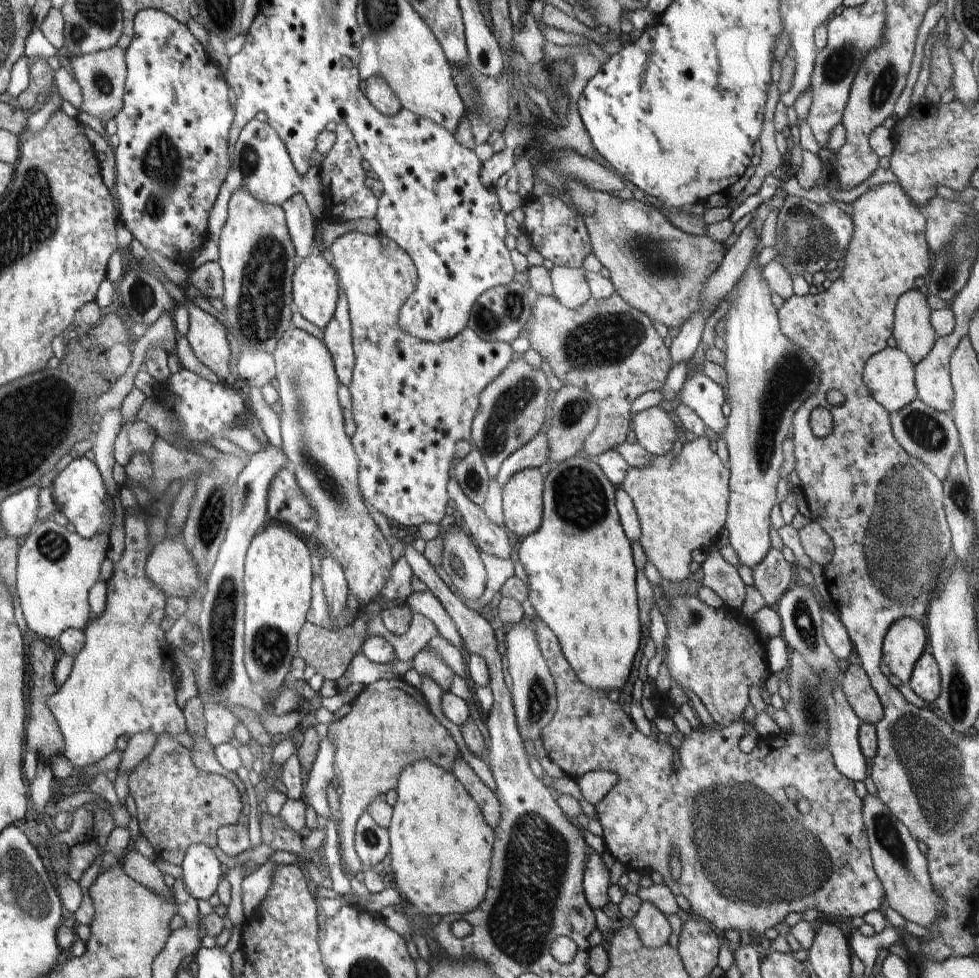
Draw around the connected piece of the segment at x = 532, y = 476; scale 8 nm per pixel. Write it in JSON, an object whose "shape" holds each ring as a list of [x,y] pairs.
{"shape":[[[538,469],[516,472],[503,488],[503,517],[507,531],[525,537],[536,532],[543,517],[544,479]]]}

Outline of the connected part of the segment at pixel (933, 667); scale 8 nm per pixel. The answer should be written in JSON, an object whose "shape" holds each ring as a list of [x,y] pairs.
{"shape":[[[928,649],[916,661],[909,686],[914,694],[920,696],[926,702],[935,702],[938,696],[940,696],[940,671],[934,656],[929,653]]]}

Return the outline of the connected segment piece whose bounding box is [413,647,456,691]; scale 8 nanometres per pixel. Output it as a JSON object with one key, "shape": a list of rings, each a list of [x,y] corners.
{"shape":[[[422,648],[413,658],[413,668],[420,676],[432,678],[443,691],[450,691],[456,675],[430,648]]]}

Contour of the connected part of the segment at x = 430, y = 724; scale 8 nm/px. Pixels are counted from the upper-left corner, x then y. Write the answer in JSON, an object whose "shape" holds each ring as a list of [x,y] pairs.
{"shape":[[[404,678],[379,679],[366,685],[350,702],[342,717],[329,723],[328,733],[336,746],[335,777],[344,790],[338,806],[340,828],[335,828],[338,850],[354,876],[364,868],[354,846],[357,820],[370,802],[397,787],[400,773],[410,764],[430,760],[446,772],[453,772],[459,748],[450,729],[447,723],[441,723],[433,715],[422,691],[406,683]]]}

